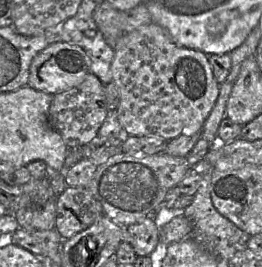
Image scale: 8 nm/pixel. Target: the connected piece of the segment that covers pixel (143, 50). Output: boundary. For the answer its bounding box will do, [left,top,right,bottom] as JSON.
[111,23,220,141]

